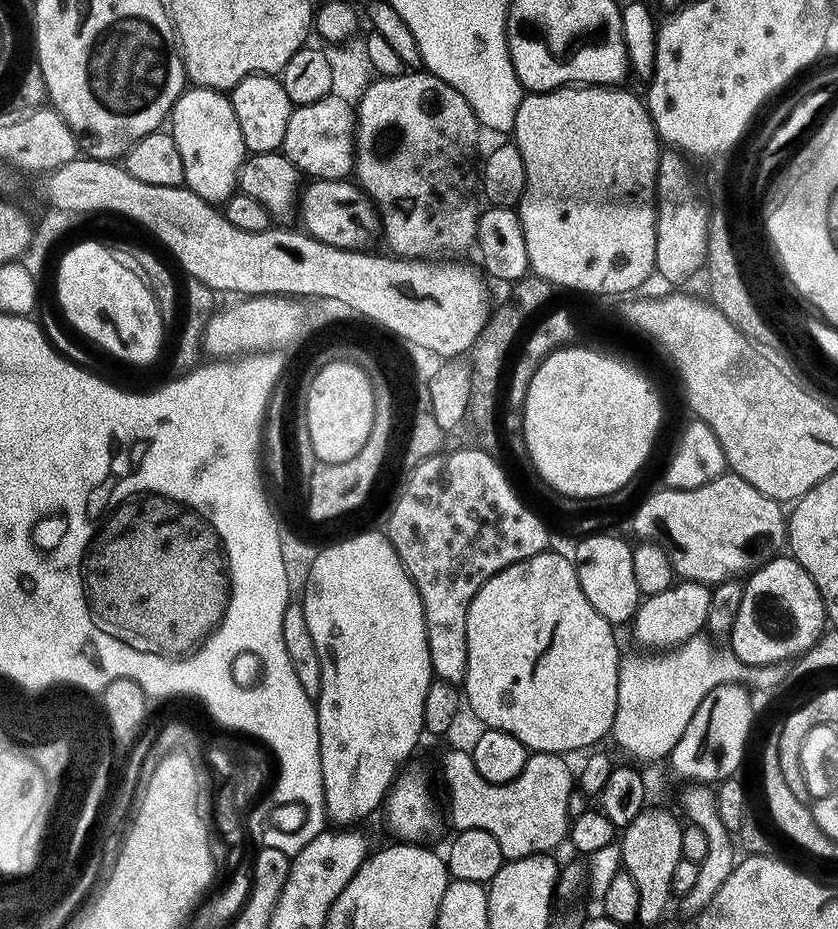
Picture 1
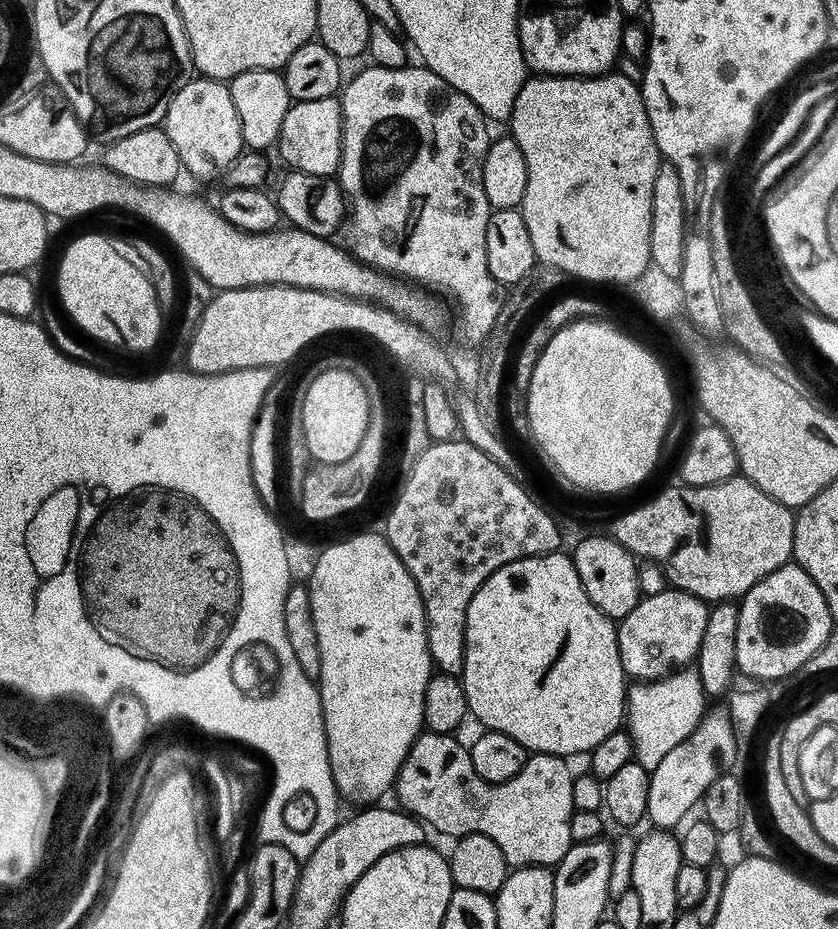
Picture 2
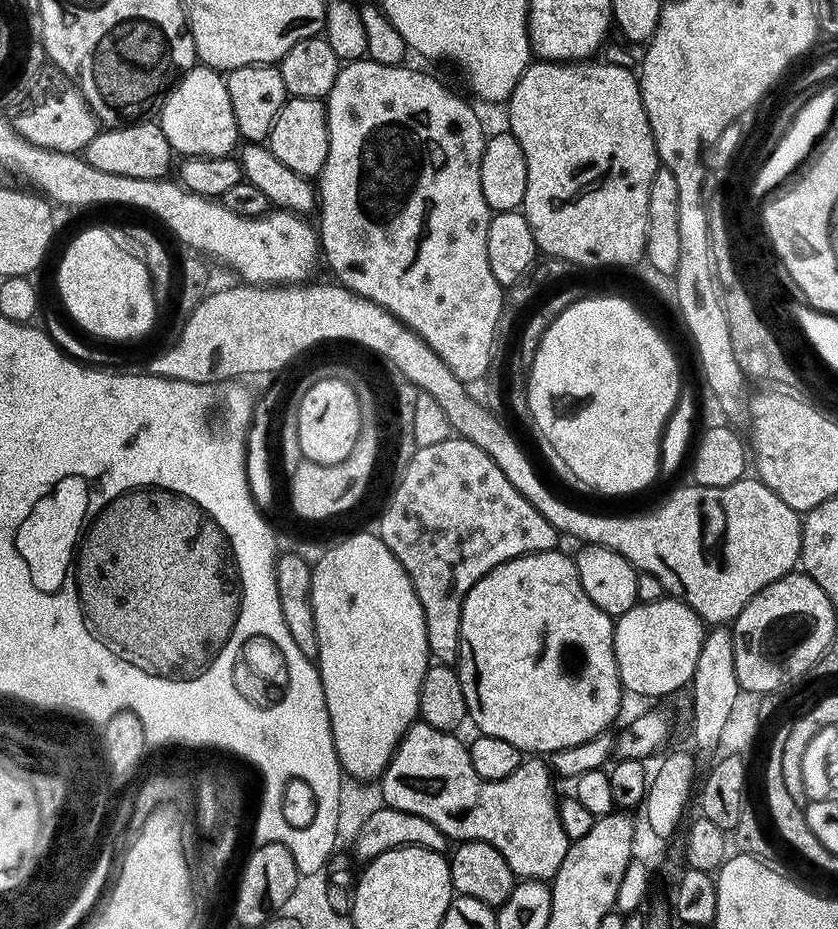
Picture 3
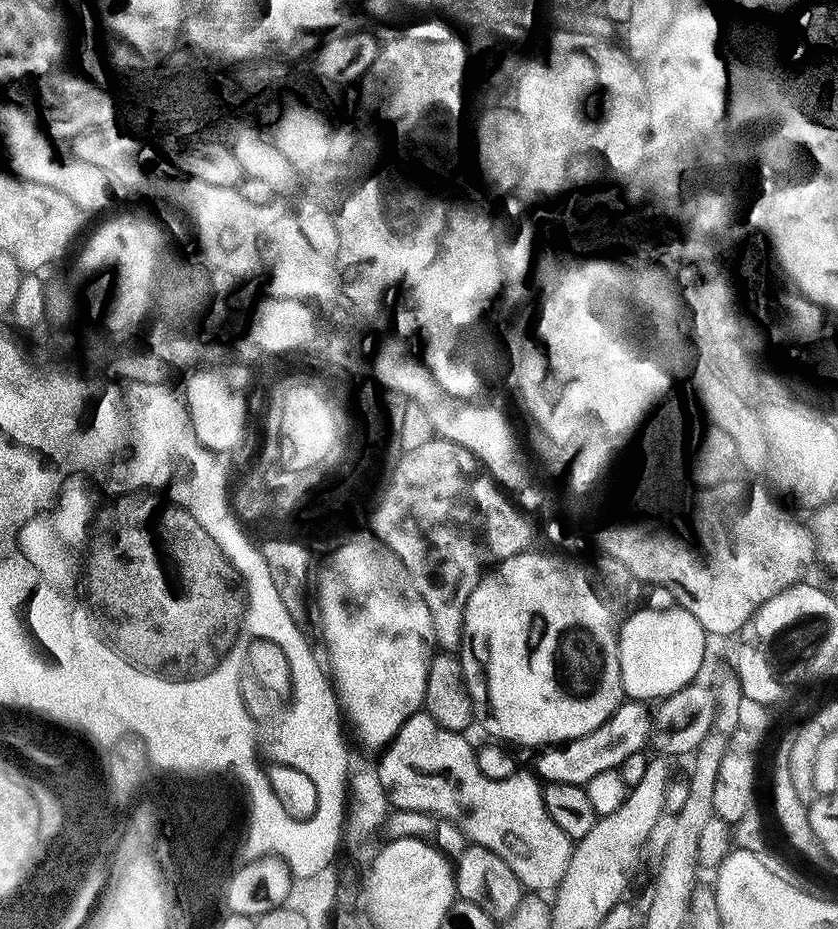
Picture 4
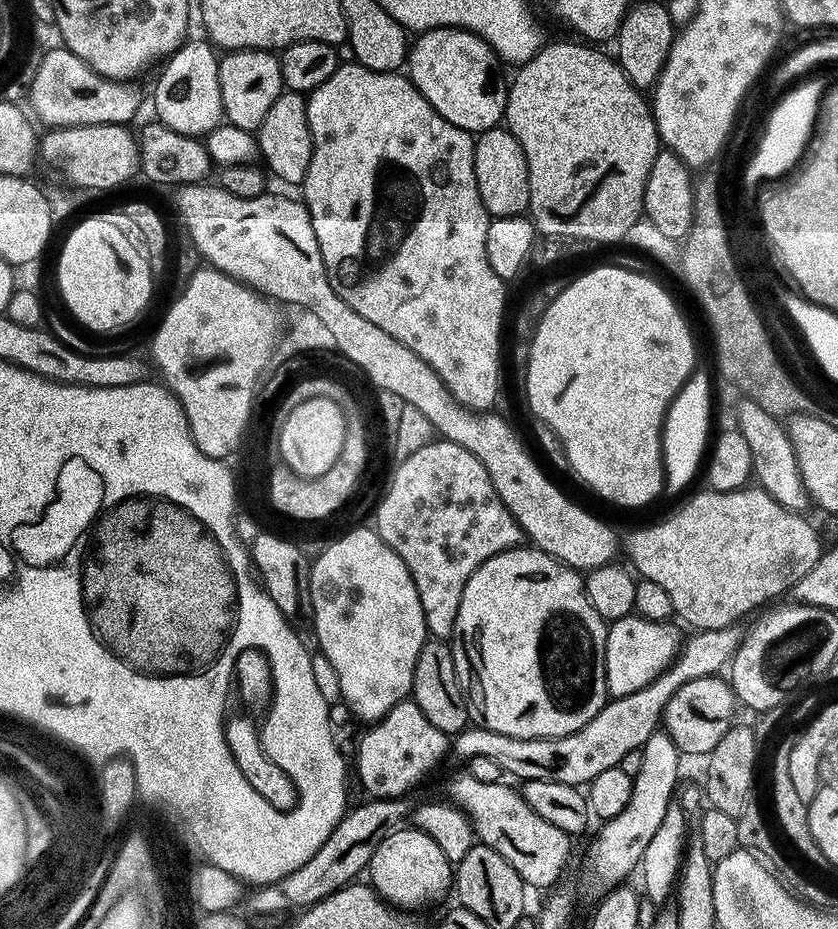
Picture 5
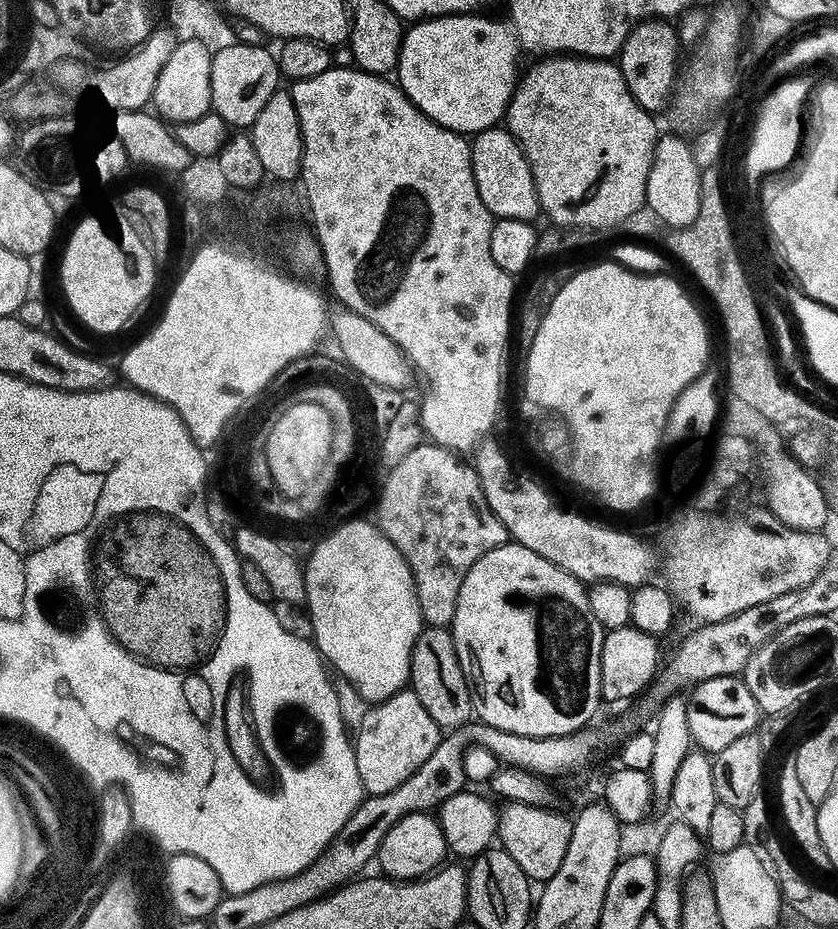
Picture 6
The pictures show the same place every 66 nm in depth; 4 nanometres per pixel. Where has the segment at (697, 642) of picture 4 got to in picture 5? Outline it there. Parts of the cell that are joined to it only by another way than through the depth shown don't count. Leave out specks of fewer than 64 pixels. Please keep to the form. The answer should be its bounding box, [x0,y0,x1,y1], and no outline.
[604,614,682,697]

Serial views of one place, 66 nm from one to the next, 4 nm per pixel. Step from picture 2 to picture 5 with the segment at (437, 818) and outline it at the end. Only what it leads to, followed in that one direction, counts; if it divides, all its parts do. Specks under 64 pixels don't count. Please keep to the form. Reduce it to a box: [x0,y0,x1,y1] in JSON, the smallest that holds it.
[356,698,574,890]

